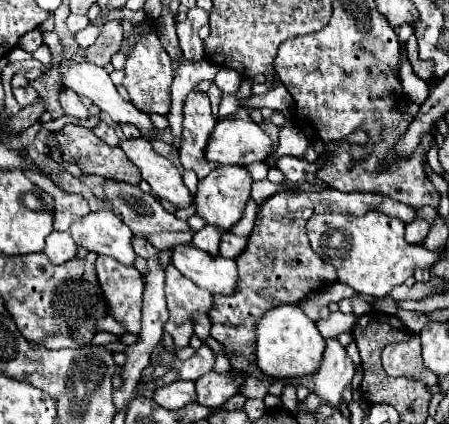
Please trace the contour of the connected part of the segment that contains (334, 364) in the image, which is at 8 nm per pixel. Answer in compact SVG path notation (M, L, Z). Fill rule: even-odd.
M327 339L323 361L317 373L313 373L313 393L317 393L327 405L337 407L343 401L343 389L351 385L355 375L355 363L347 357L345 347L337 339Z

